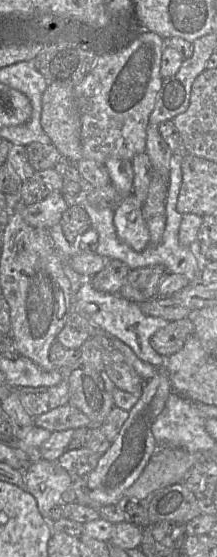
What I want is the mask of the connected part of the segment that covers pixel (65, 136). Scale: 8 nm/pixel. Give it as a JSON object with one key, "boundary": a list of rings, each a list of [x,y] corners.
{"boundary":[[[52,82],[42,95],[42,129],[61,155],[77,163],[83,158],[81,123],[74,100],[74,86]]]}

